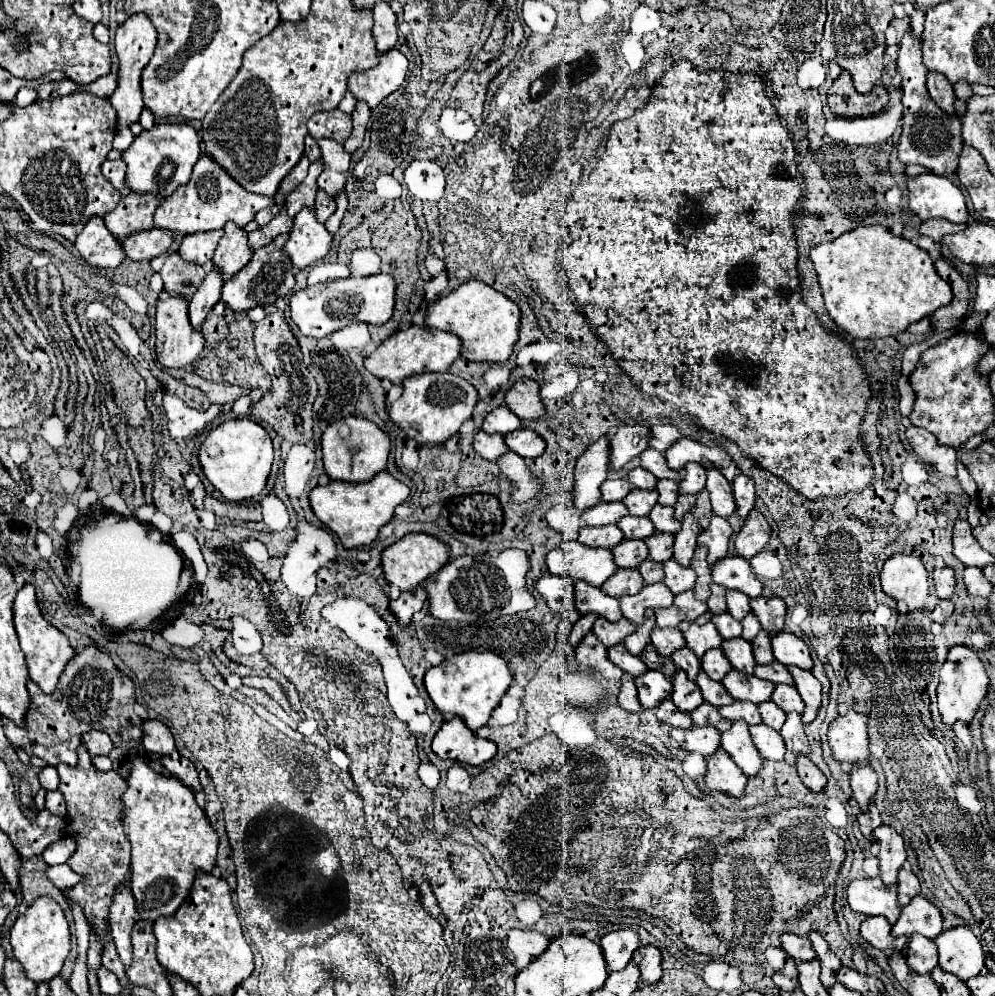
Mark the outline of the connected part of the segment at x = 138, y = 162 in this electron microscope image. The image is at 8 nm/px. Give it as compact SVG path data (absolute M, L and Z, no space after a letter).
M155 124L151 130L143 130L135 136L133 144L121 154L127 164L127 184L133 192L155 192L161 198L173 194L173 190L185 184L191 176L193 164L199 160L197 132L189 124Z

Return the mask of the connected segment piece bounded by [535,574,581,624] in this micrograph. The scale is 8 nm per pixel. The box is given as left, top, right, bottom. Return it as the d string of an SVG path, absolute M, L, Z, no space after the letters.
M545 574L535 582L535 588L543 594L549 608L561 618L569 620L571 624L575 624L581 618L579 610L575 610L575 580L571 576Z

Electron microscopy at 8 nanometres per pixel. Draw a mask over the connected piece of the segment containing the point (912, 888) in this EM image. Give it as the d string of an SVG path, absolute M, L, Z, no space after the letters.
M905 868L899 870L897 888L899 888L899 904L901 906L907 906L911 902L911 898L915 898L921 892L917 876L911 870L905 870Z

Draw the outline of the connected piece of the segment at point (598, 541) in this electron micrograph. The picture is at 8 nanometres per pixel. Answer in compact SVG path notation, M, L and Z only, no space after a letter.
M607 524L607 526L583 526L579 530L579 538L581 544L589 546L589 548L607 548L611 550L615 544L619 544L623 540L623 532L617 528L617 524Z

